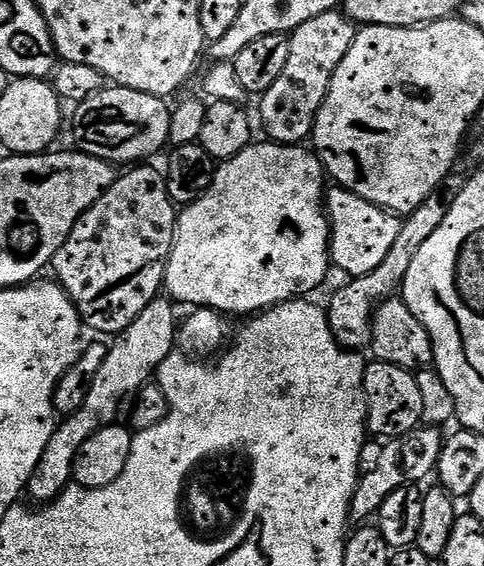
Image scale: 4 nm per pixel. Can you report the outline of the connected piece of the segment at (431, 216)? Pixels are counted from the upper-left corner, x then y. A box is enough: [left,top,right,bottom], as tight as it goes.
[326,175,464,351]

